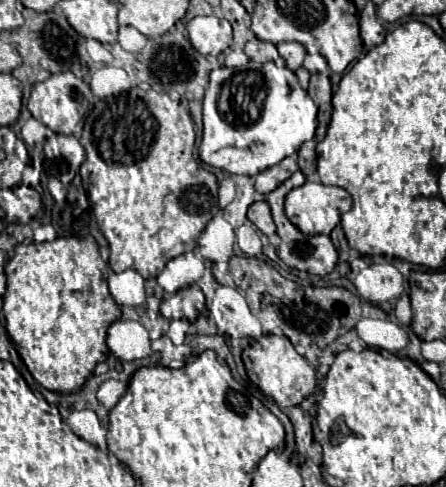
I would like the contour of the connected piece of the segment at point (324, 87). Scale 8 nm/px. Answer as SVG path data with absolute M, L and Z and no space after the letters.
M312 75L310 77L310 89L308 89L310 97L314 99L314 103L318 105L318 119L322 123L328 123L330 121L330 115L332 115L332 89L330 89L330 79L328 77L318 77L318 75Z

